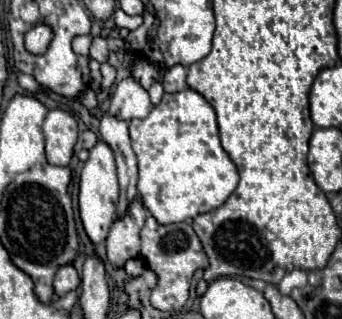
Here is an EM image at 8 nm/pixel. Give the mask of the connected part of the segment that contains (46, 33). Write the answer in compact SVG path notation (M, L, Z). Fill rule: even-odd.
M46 23L34 25L32 29L28 29L28 33L26 33L26 37L24 37L26 51L28 51L28 53L34 53L34 55L44 53L44 51L48 49L52 37L54 37L54 33L52 33L50 25L46 25Z

